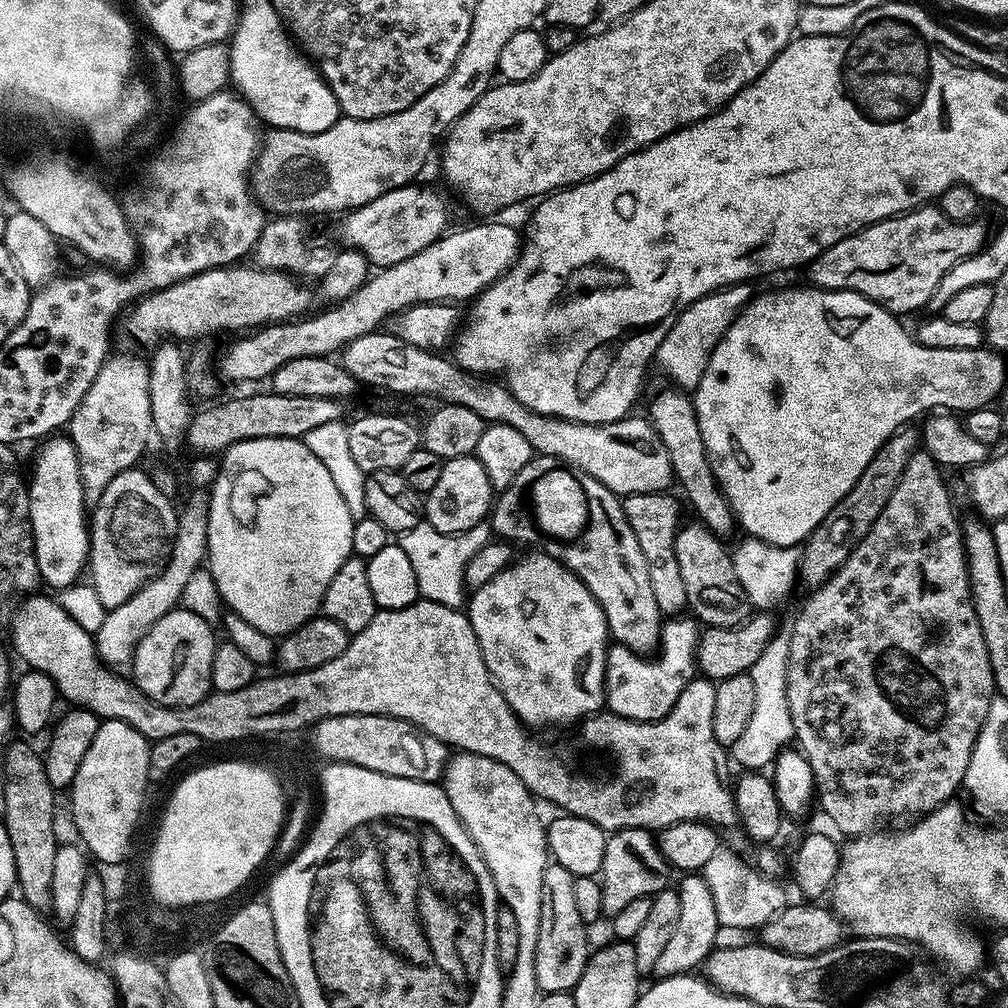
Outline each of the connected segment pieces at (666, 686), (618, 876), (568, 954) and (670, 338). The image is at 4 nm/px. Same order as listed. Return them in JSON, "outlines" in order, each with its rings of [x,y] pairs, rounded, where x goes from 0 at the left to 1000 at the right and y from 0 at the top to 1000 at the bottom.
{"outlines":[[[[664,614],[656,622],[655,641],[646,653],[635,651],[629,645],[613,638],[604,642],[599,666],[599,697],[608,710],[616,710],[622,714],[658,714],[665,708],[677,685],[681,685],[681,681],[692,667],[692,619],[689,614],[679,614]]],[[[618,821],[616,825],[606,826],[593,866],[599,909],[606,911],[613,907],[613,903],[629,895],[629,891],[648,890],[652,885],[664,880],[663,865],[665,866],[663,852],[655,845],[652,830],[644,822]]],[[[549,852],[541,860],[538,867],[538,929],[534,931],[532,979],[544,986],[560,986],[571,979],[573,970],[577,970],[577,962],[581,962],[581,954],[585,947],[583,940],[584,918],[580,917],[577,907],[573,907],[573,895],[569,895],[569,875],[571,868],[557,853]]],[[[745,281],[728,282],[724,286],[715,286],[713,290],[705,290],[692,300],[688,300],[681,309],[675,311],[671,322],[657,335],[657,343],[651,348],[650,364],[655,364],[664,373],[666,380],[675,387],[688,387],[696,379],[696,371],[700,371],[700,363],[704,359],[704,351],[708,343],[724,327],[730,313],[742,303],[748,293]]]]}

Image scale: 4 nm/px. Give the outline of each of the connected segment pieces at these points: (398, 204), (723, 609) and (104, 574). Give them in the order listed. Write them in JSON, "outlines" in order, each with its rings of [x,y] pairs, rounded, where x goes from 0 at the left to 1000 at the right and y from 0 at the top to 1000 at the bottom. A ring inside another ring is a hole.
{"outlines":[[[[408,183],[384,189],[369,200],[342,211],[333,226],[337,244],[355,247],[370,265],[378,266],[394,263],[410,255],[441,233],[445,225],[441,196],[425,185],[415,184]]],[[[676,519],[669,538],[673,565],[677,568],[677,577],[681,580],[682,606],[695,620],[703,623],[729,623],[746,611],[748,604],[742,598],[740,585],[736,585],[736,577],[732,577],[732,569],[728,569],[723,541],[718,541],[721,539],[715,533],[709,532],[699,520],[686,519]]],[[[138,463],[129,464],[126,468],[117,470],[117,474],[113,474],[113,478],[109,478],[109,482],[105,482],[105,486],[101,490],[101,494],[90,505],[89,508],[89,543],[87,546],[87,560],[89,561],[89,567],[91,563],[91,572],[89,578],[93,586],[97,589],[97,594],[101,597],[101,601],[106,605],[108,603],[116,603],[121,601],[121,597],[125,597],[125,593],[129,593],[129,589],[133,589],[141,582],[146,575],[153,573],[162,563],[163,559],[167,557],[167,551],[171,549],[171,539],[175,533],[175,513],[177,511],[176,505],[171,505],[172,497],[168,495],[165,490],[153,482],[148,474],[146,467],[140,466]]]]}

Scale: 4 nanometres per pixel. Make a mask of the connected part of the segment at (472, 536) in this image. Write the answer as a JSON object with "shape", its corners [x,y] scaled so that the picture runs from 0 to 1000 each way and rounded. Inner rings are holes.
{"shape":[[[418,518],[407,526],[396,529],[397,544],[407,554],[407,563],[411,564],[411,573],[415,573],[415,585],[420,594],[435,597],[438,601],[456,603],[462,595],[460,570],[462,558],[478,546],[478,542],[486,535],[486,524],[483,519],[466,522],[461,528],[442,530],[438,526],[431,526],[423,518]],[[461,590],[461,591],[460,591]]]}

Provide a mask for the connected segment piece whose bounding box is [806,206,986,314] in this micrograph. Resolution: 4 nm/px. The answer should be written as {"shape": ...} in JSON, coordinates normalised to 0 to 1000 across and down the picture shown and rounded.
{"shape":[[[914,204],[905,207],[904,210],[896,210],[893,214],[884,214],[882,218],[873,218],[869,222],[862,222],[861,225],[853,227],[848,234],[840,234],[831,240],[827,240],[827,244],[823,244],[819,248],[815,248],[815,252],[812,252],[812,256],[805,258],[800,263],[800,270],[802,270],[801,281],[808,286],[818,286],[824,290],[850,290],[855,292],[860,298],[866,298],[868,302],[874,302],[876,306],[880,306],[886,312],[894,312],[893,310],[909,310],[918,305],[920,298],[924,292],[931,285],[931,280],[935,279],[935,274],[938,272],[944,264],[948,264],[950,260],[962,256],[978,241],[978,233],[976,234],[976,226],[972,220],[961,220],[958,222],[951,222],[942,216],[938,216],[938,212],[935,212],[932,204]]]}

